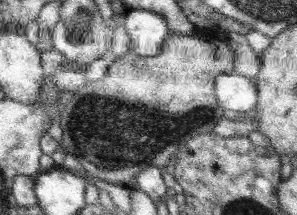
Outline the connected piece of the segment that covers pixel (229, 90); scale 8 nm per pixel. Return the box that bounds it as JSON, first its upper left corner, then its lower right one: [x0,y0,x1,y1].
[214,70,257,113]

